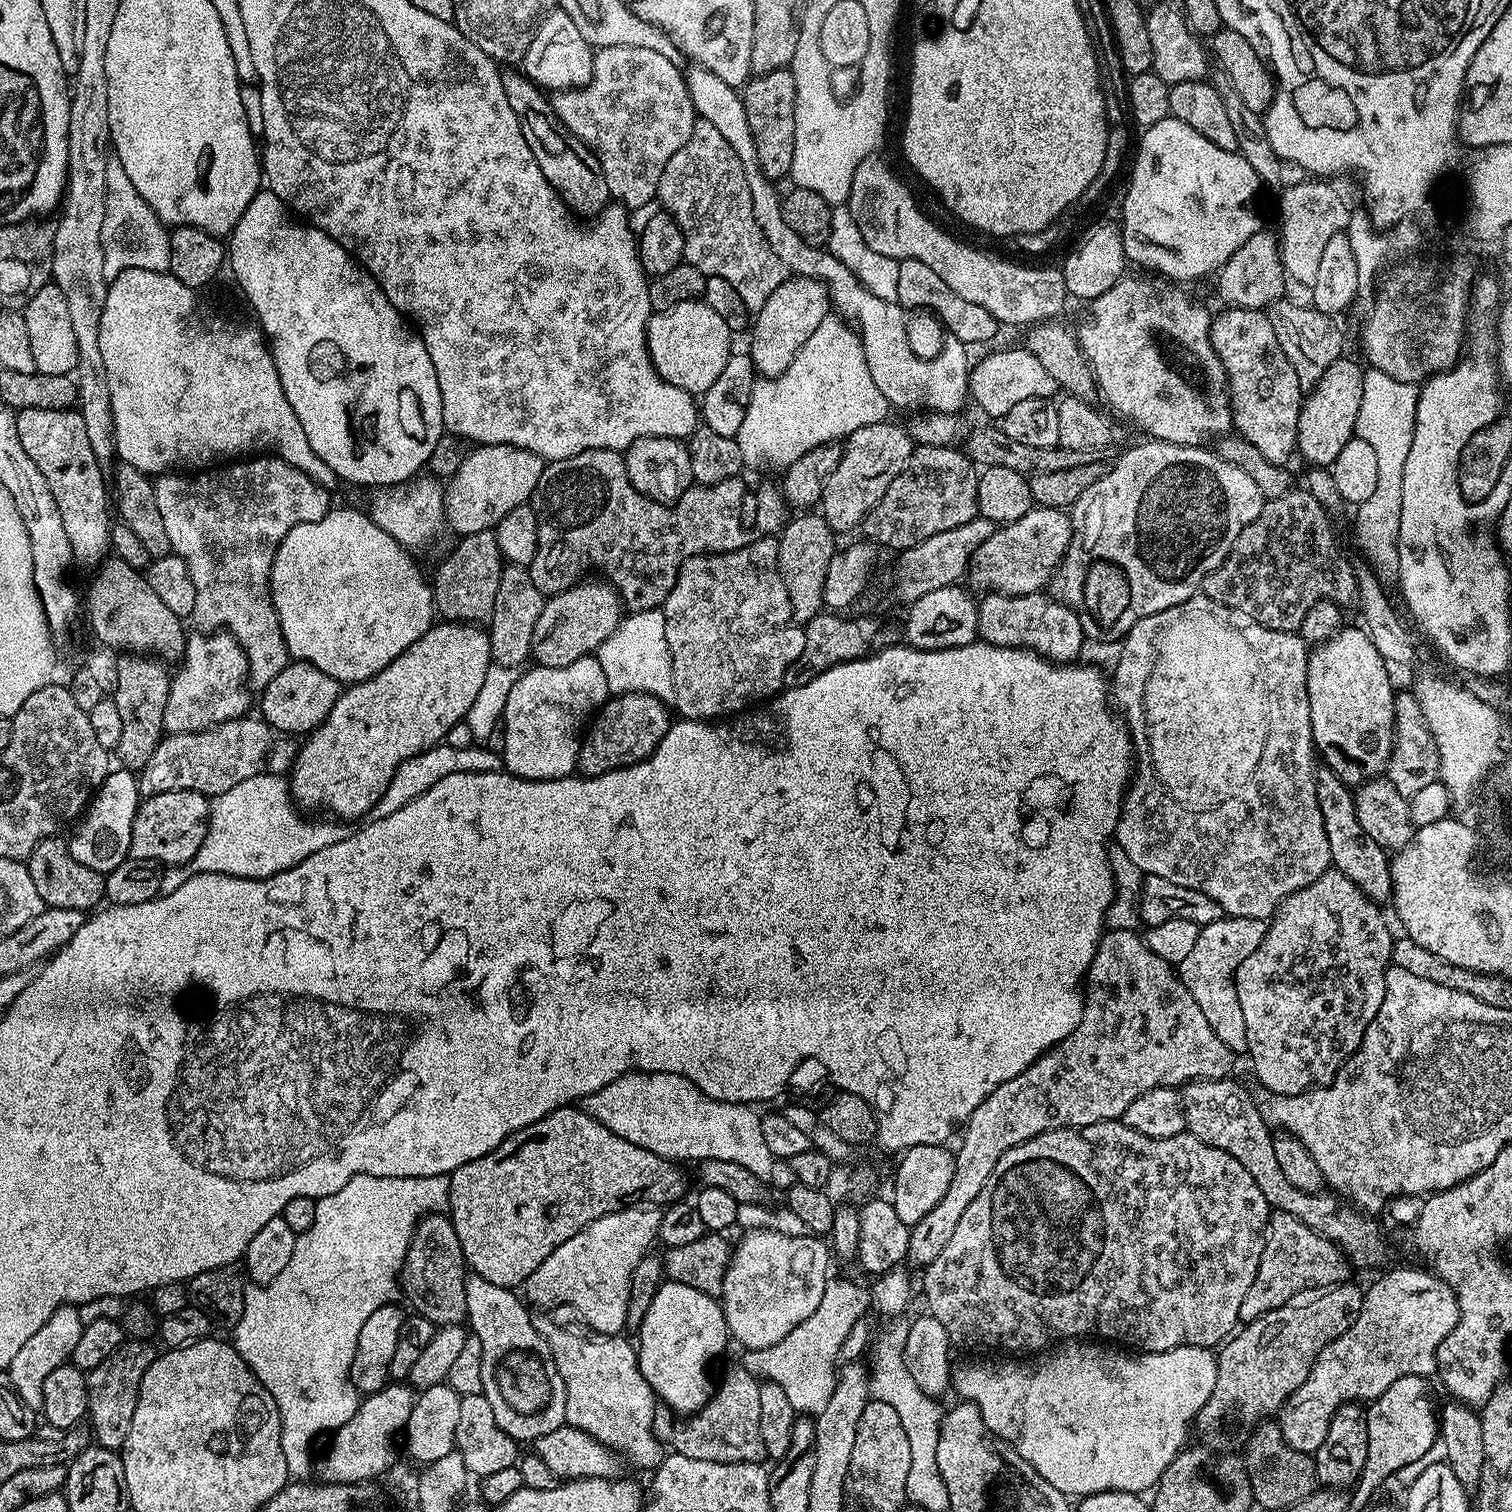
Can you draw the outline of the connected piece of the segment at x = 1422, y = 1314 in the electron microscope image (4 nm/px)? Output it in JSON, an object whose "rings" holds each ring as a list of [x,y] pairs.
{"rings":[[[1392,1268],[1389,1272],[1381,1271],[1381,1276],[1366,1288],[1362,1310],[1358,1318],[1354,1318],[1350,1330],[1346,1330],[1338,1338],[1334,1338],[1334,1342],[1324,1347],[1302,1386],[1298,1386],[1294,1394],[1290,1394],[1278,1413],[1278,1423],[1282,1438],[1286,1438],[1286,1442],[1294,1446],[1294,1450],[1315,1454],[1326,1438],[1326,1430],[1330,1430],[1330,1418],[1334,1418],[1334,1414],[1343,1404],[1374,1401],[1385,1394],[1398,1378],[1407,1375],[1428,1378],[1435,1373],[1436,1351],[1438,1346],[1442,1346],[1442,1338],[1446,1338],[1446,1334],[1450,1334],[1450,1330],[1454,1330],[1459,1322],[1460,1307],[1449,1284],[1442,1282],[1442,1278],[1438,1278],[1435,1272],[1420,1268]]]}

